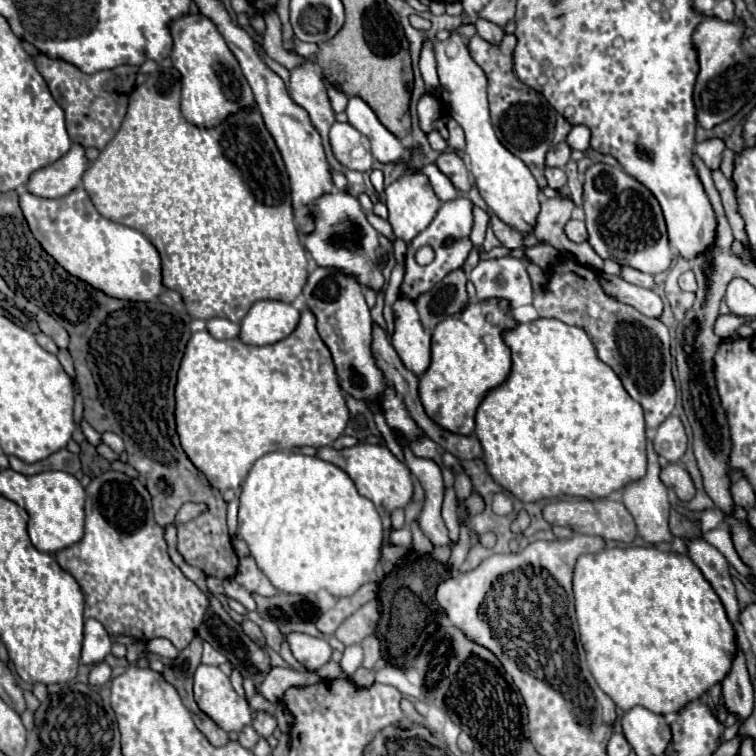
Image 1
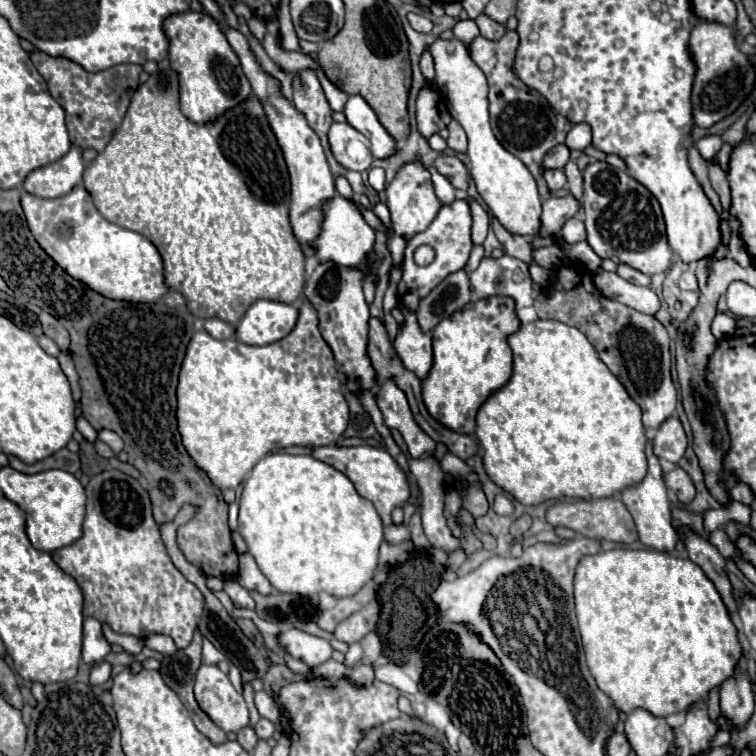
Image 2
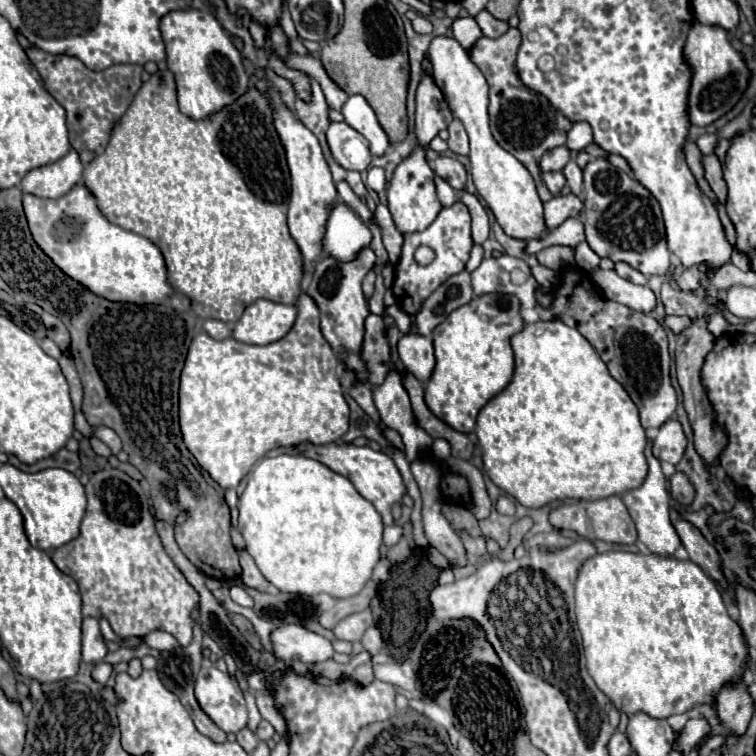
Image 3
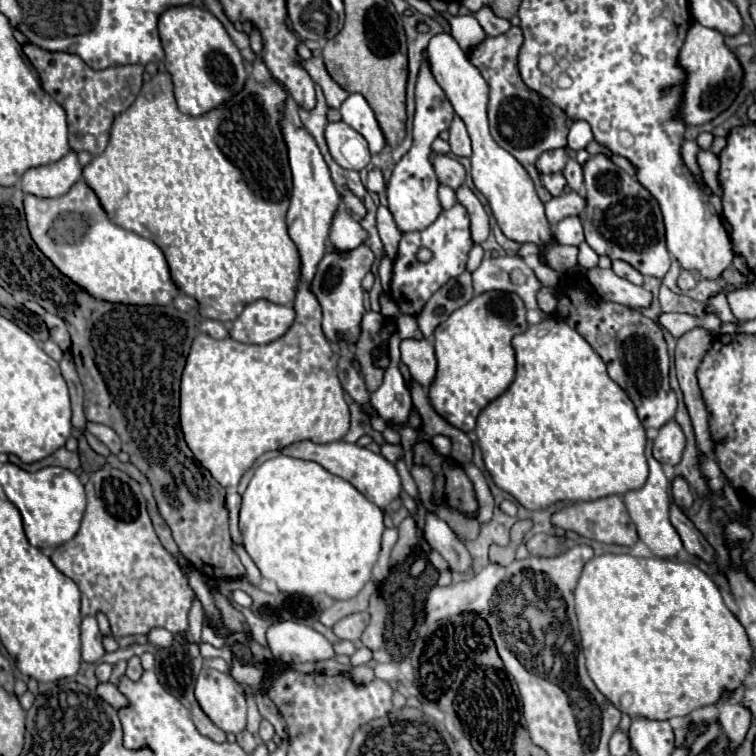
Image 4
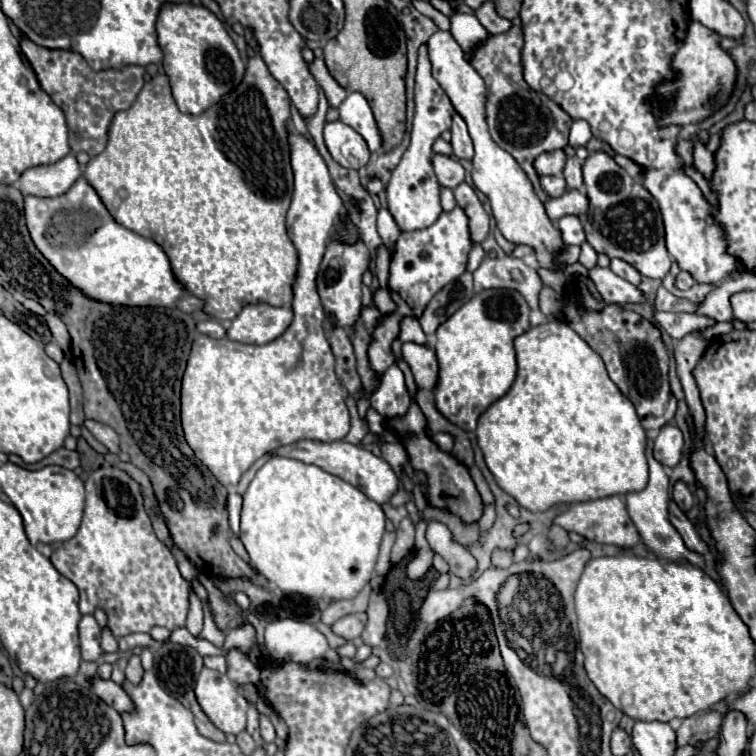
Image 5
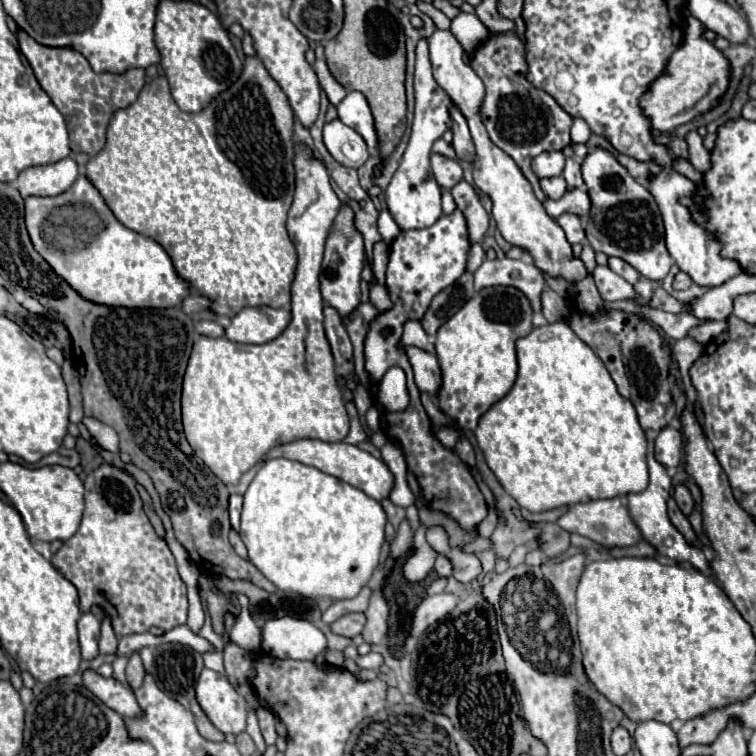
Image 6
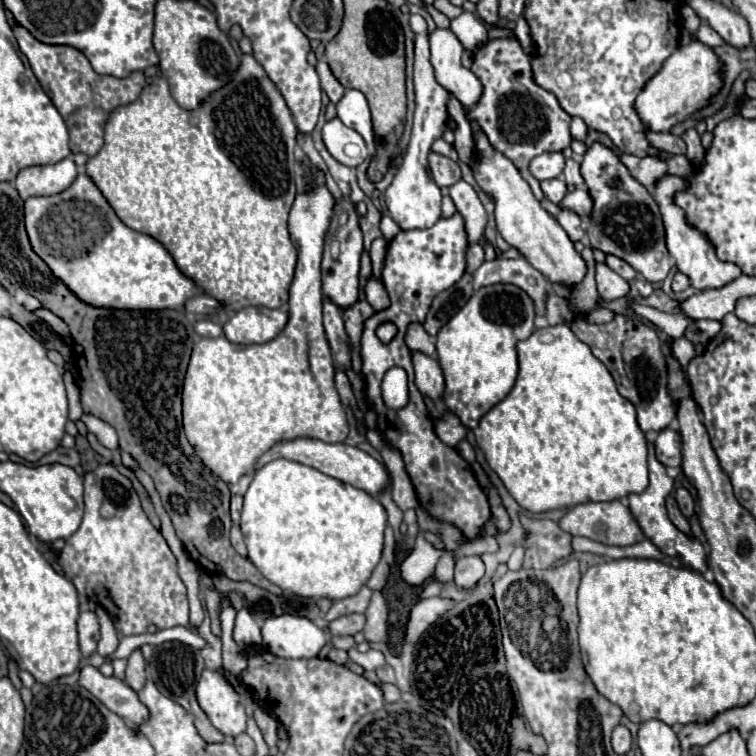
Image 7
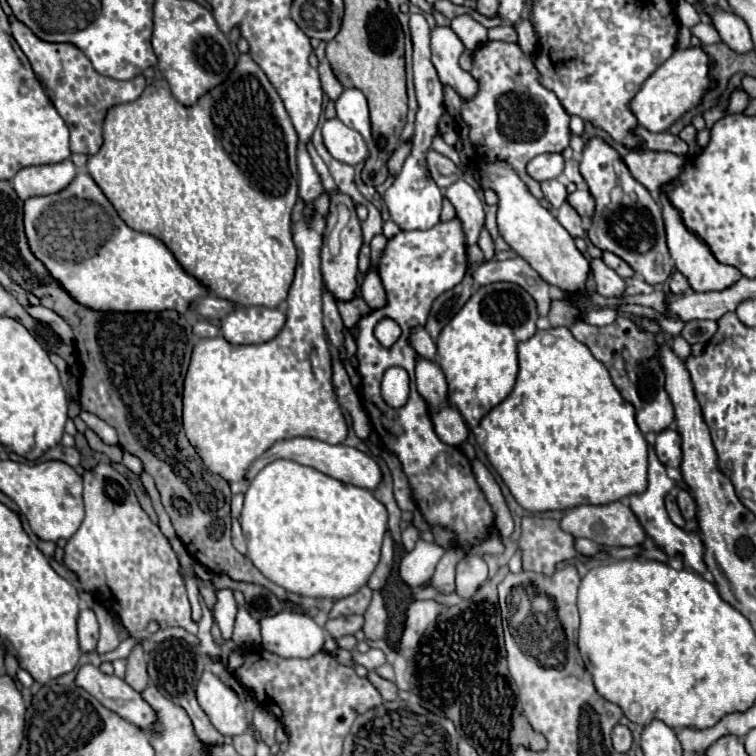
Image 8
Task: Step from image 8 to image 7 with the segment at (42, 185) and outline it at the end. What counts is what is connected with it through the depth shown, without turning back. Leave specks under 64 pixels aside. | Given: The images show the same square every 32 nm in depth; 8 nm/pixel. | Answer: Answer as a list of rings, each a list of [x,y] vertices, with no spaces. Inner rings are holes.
[[[64,158],[50,166],[30,166],[18,172],[14,186],[20,192],[20,198],[30,196],[50,196],[66,190],[76,178],[76,164],[72,158]]]

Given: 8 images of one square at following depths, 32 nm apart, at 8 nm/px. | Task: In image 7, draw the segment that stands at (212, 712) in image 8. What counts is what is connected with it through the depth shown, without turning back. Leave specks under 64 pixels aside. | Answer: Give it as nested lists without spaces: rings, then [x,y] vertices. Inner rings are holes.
[[[204,670],[196,686],[196,696],[212,726],[222,734],[238,736],[246,732],[244,704],[220,672]]]

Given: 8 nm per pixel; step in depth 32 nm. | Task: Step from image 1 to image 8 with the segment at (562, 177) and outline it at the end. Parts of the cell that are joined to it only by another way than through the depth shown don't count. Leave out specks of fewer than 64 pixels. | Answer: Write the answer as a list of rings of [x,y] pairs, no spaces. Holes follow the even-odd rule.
[[[546,180],[546,182],[542,182],[542,192],[544,192],[544,198],[552,204],[552,212],[554,214],[558,212],[558,208],[562,206],[562,202],[568,196],[566,186],[562,186],[558,180]]]

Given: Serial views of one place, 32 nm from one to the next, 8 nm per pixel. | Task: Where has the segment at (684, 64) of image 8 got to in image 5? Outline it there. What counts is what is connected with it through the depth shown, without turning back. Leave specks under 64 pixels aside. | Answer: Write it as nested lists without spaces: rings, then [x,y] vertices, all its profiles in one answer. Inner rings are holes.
[[[690,20],[686,40],[672,58],[672,80],[662,80],[654,90],[652,112],[658,118],[658,126],[684,126],[690,122],[700,122],[718,108],[722,108],[732,92],[736,80],[736,66],[726,50],[718,46],[720,36],[700,22]]]

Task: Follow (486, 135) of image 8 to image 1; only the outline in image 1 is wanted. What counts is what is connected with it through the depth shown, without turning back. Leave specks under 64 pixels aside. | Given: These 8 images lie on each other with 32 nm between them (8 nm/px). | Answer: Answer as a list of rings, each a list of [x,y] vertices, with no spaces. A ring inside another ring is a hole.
[[[478,34],[470,38],[468,50],[474,62],[484,70],[488,76],[488,100],[490,100],[490,116],[492,116],[492,126],[498,136],[498,140],[508,148],[514,156],[520,156],[524,164],[528,164],[530,172],[536,176],[540,190],[546,188],[546,178],[544,178],[544,156],[548,148],[560,144],[566,140],[572,124],[560,116],[544,96],[528,88],[524,82],[520,82],[514,74],[514,48],[516,48],[516,36],[506,34],[500,44],[488,44],[484,38]]]

